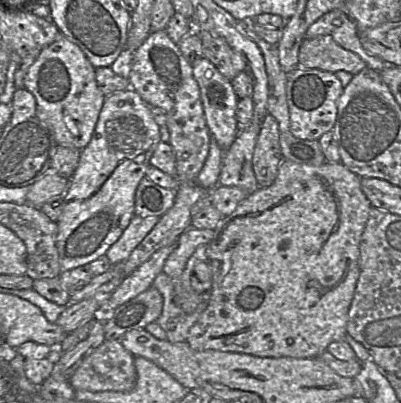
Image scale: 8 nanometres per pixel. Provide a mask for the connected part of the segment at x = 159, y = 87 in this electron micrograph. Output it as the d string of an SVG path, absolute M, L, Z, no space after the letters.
M165 31L152 32L131 54L128 80L130 87L149 106L159 107L167 115L169 144L176 155L174 177L179 182L196 181L208 157L212 136L206 124L200 88L193 76L192 65Z

